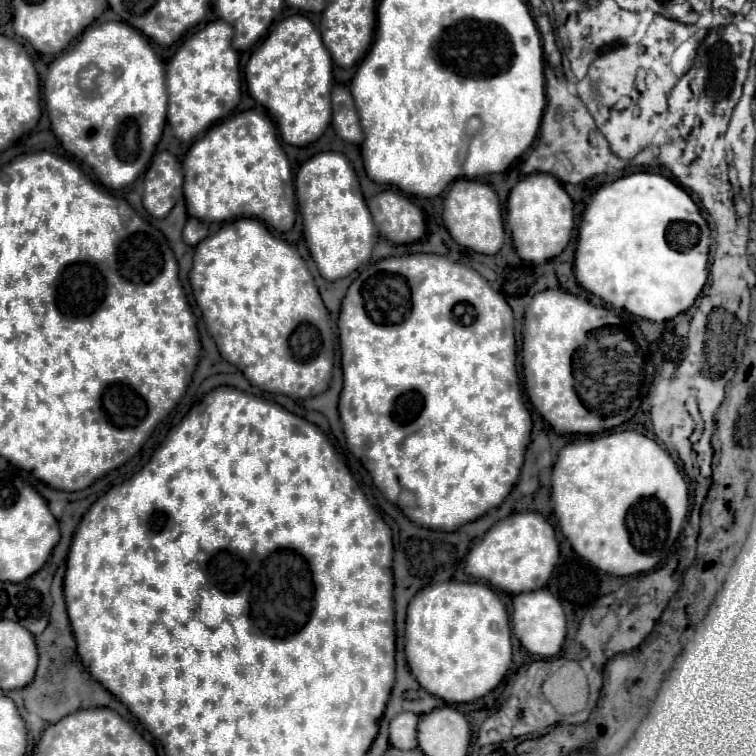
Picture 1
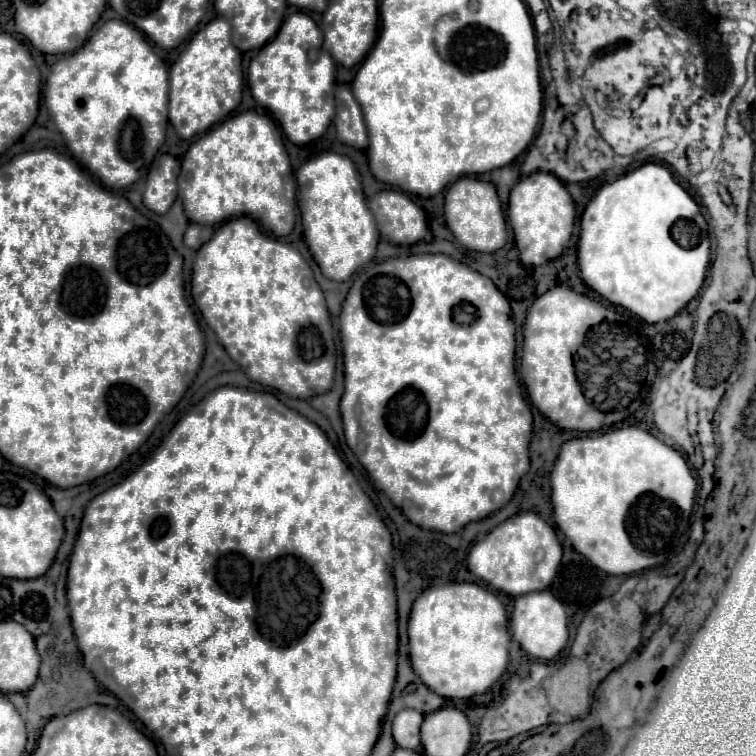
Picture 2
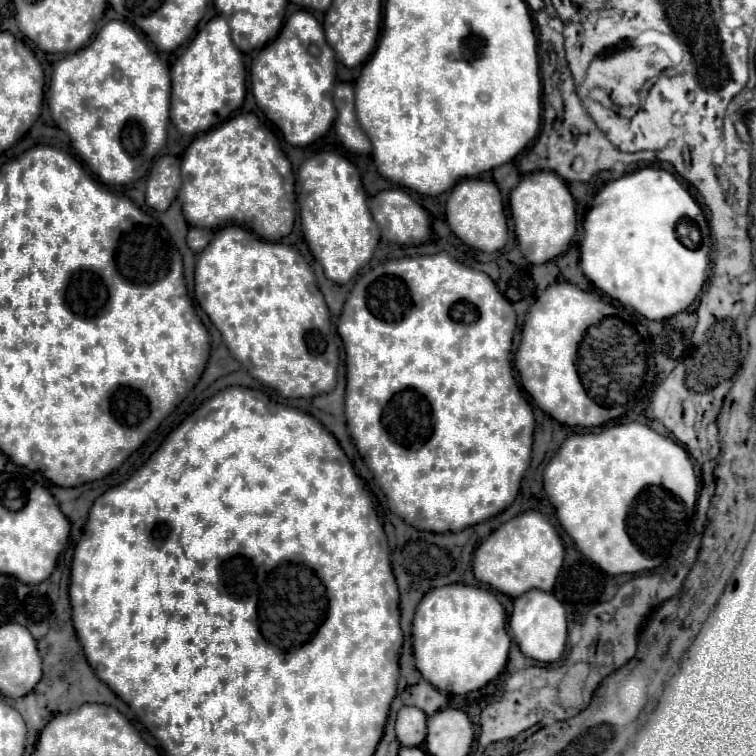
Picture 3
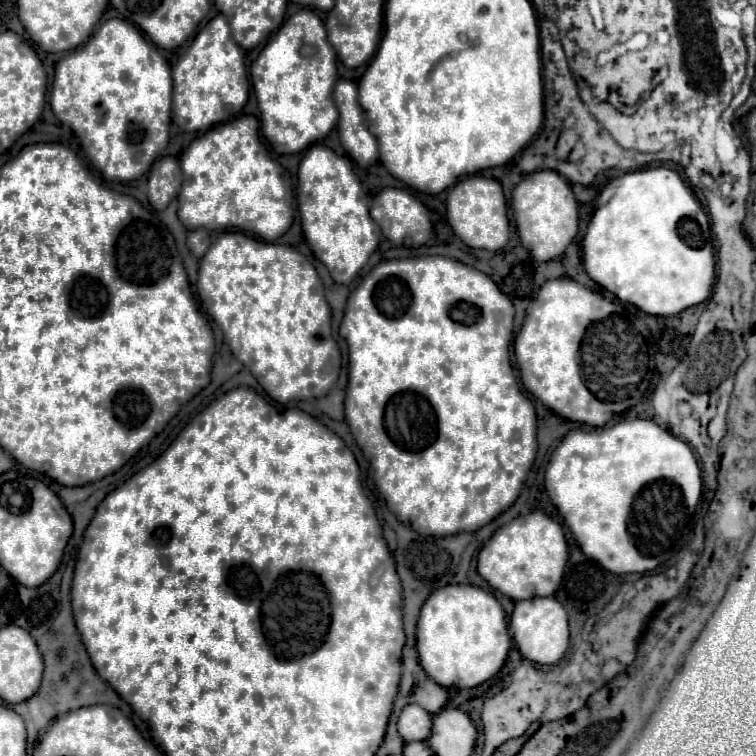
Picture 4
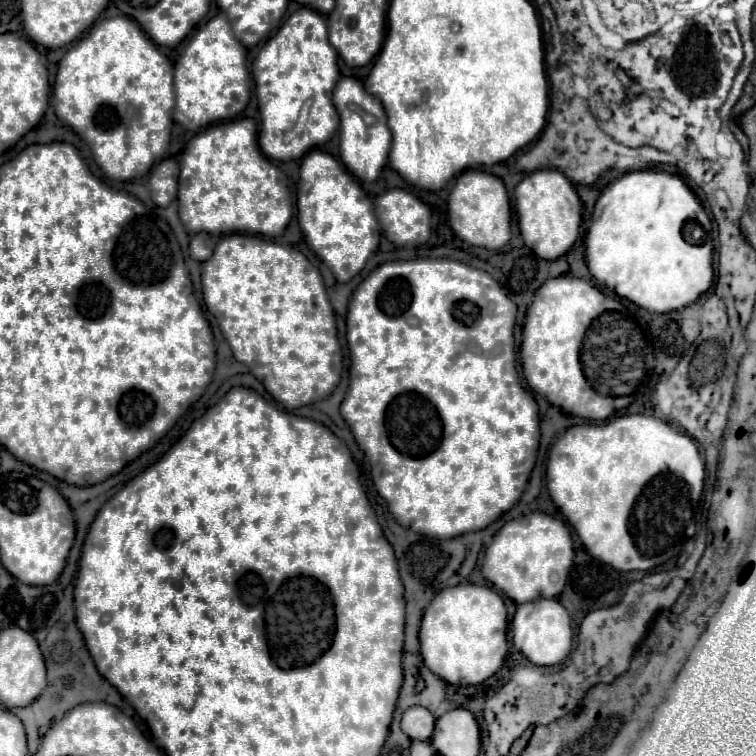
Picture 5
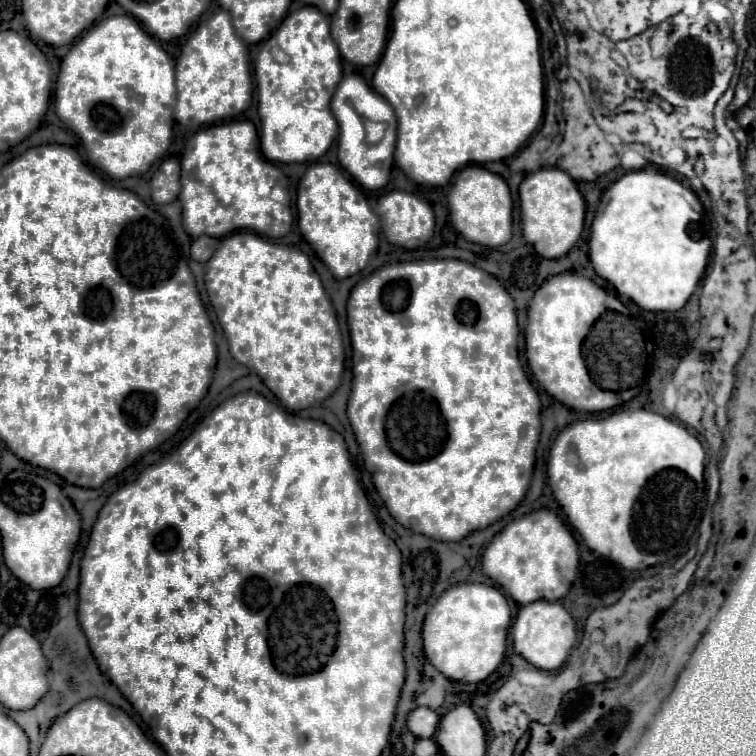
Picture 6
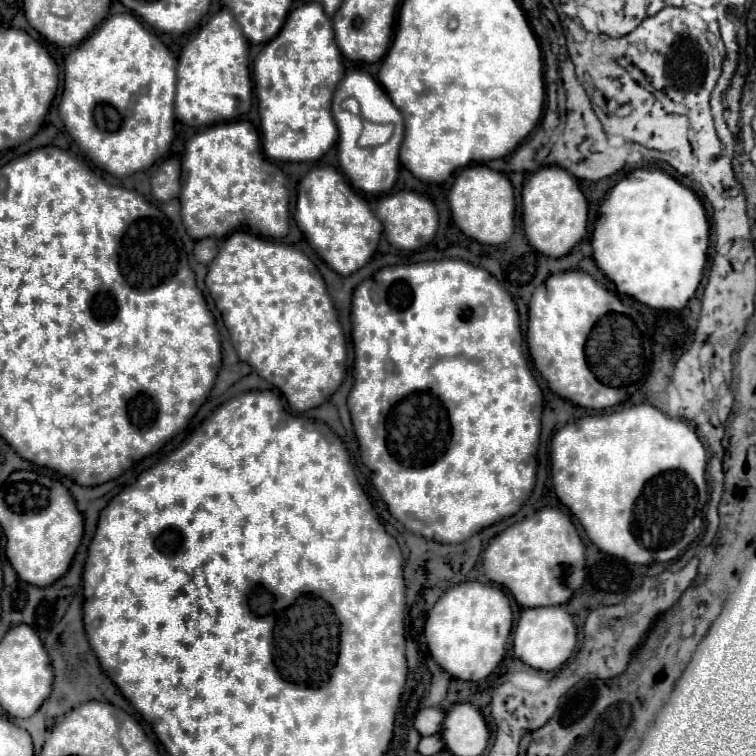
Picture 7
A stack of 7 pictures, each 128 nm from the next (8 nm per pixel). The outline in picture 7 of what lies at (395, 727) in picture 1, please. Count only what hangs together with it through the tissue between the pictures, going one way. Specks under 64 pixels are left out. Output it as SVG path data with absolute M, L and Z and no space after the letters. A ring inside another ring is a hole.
M424 708L418 712L414 724L420 736L432 736L440 732L442 722L444 722L444 712L440 708Z

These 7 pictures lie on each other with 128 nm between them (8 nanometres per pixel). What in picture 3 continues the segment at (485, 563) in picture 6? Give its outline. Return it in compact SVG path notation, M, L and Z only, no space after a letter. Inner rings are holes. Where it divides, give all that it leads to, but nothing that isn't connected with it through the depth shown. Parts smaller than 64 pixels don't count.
M528 510L504 522L498 530L482 540L482 544L474 552L472 568L476 580L516 598L532 588L552 590L562 568L562 560L564 546L556 528L540 512Z

